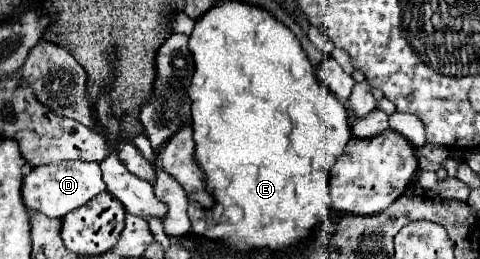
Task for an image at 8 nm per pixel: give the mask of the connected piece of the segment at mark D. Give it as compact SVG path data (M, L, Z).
M70 160L70 162L50 164L50 166L38 166L32 168L32 172L26 174L22 180L22 200L26 208L38 210L48 218L62 218L74 208L84 206L100 192L102 192L102 172L98 162Z

